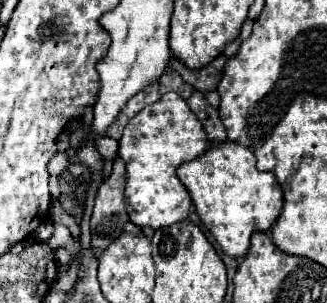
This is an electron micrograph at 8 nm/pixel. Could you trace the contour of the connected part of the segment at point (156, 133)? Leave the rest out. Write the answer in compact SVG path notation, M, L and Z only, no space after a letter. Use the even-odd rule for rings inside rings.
M165 93L161 99L143 111L139 111L125 127L123 137L119 141L119 157L127 163L127 187L125 187L125 199L127 199L127 213L131 223L145 227L149 225L151 229L163 229L169 227L177 221L187 219L189 209L191 209L191 195L185 189L185 185L177 177L177 167L185 161L193 161L201 157L209 147L209 139L205 135L205 129L201 121L193 115L189 109L187 101L179 97L177 93Z

